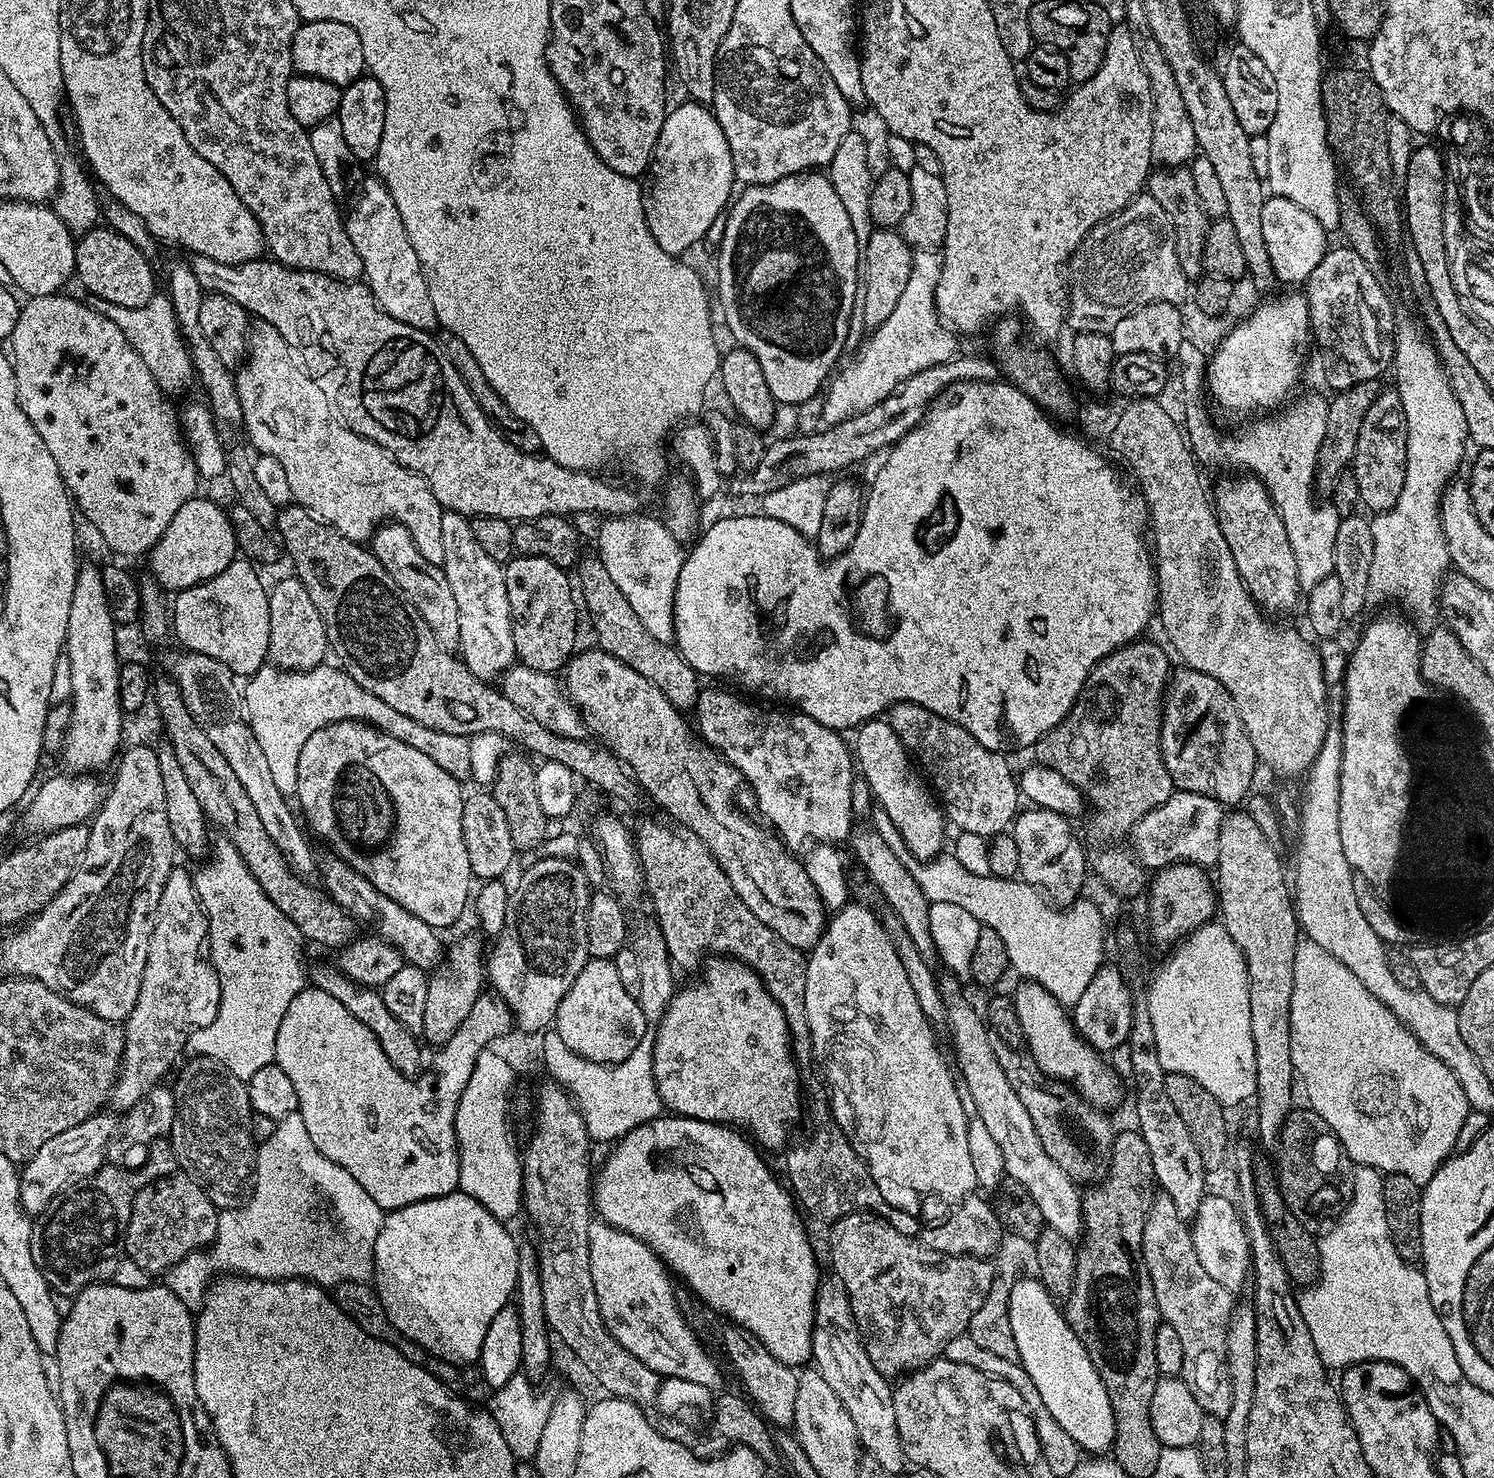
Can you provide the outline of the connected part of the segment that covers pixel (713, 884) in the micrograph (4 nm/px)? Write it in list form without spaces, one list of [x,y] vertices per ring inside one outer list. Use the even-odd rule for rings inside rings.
[[[644,820],[640,824],[638,834],[638,857],[642,867],[646,894],[652,898],[652,908],[656,911],[655,923],[666,942],[668,956],[673,965],[680,968],[699,969],[709,954],[723,954],[748,964],[760,975],[768,993],[776,999],[778,1006],[788,1019],[788,1033],[792,1036],[792,1055],[796,1058],[796,1067],[807,1070],[814,1064],[814,1049],[810,1038],[810,1026],[806,1022],[806,966],[805,953],[799,948],[790,946],[790,942],[782,942],[770,926],[758,922],[754,914],[750,914],[750,906],[742,902],[742,898],[730,886],[730,878],[718,866],[718,862],[710,854],[706,842],[698,838],[690,829],[677,826],[675,823],[663,824],[660,820]]]

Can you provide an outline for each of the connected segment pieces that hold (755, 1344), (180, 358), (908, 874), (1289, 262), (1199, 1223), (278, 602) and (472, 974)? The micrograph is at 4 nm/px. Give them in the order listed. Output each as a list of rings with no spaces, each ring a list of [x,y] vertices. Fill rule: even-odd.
[[[731,1322],[723,1326],[725,1328],[720,1332],[720,1340],[744,1383],[743,1391],[769,1425],[780,1430],[791,1429],[794,1425],[794,1398],[798,1394],[797,1369],[788,1368],[778,1362],[778,1358],[774,1358],[774,1354],[770,1354],[770,1350],[766,1350],[766,1346],[762,1346],[762,1342],[758,1342],[758,1338],[750,1334],[750,1330]]]
[[[157,294],[152,297],[146,306],[131,308],[130,306],[114,306],[114,302],[105,300],[96,300],[94,307],[97,312],[101,312],[138,350],[138,358],[146,362],[146,370],[154,374],[154,382],[169,397],[177,398],[187,390],[191,384],[194,384],[194,373],[192,371],[192,359],[188,353],[187,346],[184,345],[184,339],[180,333],[180,327],[176,321],[176,315],[172,309],[171,302],[168,301],[167,295]]]
[[[874,832],[857,833],[852,840],[854,842],[854,852],[859,862],[866,868],[867,874],[876,884],[883,898],[887,900],[891,913],[899,918],[907,934],[909,934],[914,946],[921,955],[922,962],[926,966],[934,969],[939,967],[939,956],[937,947],[934,946],[934,940],[929,932],[930,903],[922,894],[920,883],[917,882],[912,870],[908,870],[898,860],[893,850],[886,844],[885,840]]]
[[[1269,195],[1262,206],[1262,238],[1266,241],[1266,254],[1270,254],[1270,262],[1275,277],[1280,279],[1288,286],[1300,286],[1308,279],[1310,270],[1314,270],[1314,266],[1318,266],[1318,262],[1322,262],[1322,258],[1330,247],[1330,233],[1322,226],[1322,222],[1318,222],[1318,218],[1306,210],[1302,210],[1302,206],[1297,206],[1295,202],[1290,202],[1290,198],[1282,198],[1281,196]]]
[[[1205,1195],[1196,1215],[1190,1220],[1190,1231],[1198,1262],[1202,1262],[1206,1274],[1210,1274],[1210,1278],[1215,1278],[1220,1285],[1226,1286],[1228,1292],[1236,1294],[1243,1284],[1245,1287],[1249,1283],[1252,1255],[1246,1232],[1240,1222],[1240,1213],[1229,1197],[1228,1200],[1224,1196]]]
[[[295,574],[268,589],[268,605],[270,606],[268,660],[286,672],[307,672],[309,668],[316,668],[325,663],[330,652],[328,635],[322,626],[318,606],[310,602],[306,586]]]
[[[464,936],[447,945],[446,959],[431,973],[426,994],[426,1011],[422,1017],[422,1040],[425,1045],[443,1046],[454,1030],[466,1022],[466,1014],[474,1010],[474,1002],[486,988],[486,944],[476,936]]]

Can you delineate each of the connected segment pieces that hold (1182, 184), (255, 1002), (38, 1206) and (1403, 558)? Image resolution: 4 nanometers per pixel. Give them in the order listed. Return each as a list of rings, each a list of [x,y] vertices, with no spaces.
[[[1160,166],[1149,175],[1146,185],[1147,195],[1154,198],[1166,210],[1174,226],[1174,246],[1178,250],[1178,266],[1190,282],[1196,282],[1205,275],[1203,248],[1206,246],[1210,217],[1202,210],[1202,201],[1198,198],[1198,189],[1194,187],[1191,167]]]
[[[220,838],[216,844],[216,860],[209,862],[205,868],[195,869],[196,893],[200,895],[200,904],[208,916],[207,951],[210,963],[216,970],[220,983],[220,1005],[218,1014],[210,1026],[193,1027],[192,1033],[186,1038],[184,1052],[189,1057],[205,1056],[214,1058],[230,1074],[247,1082],[251,1076],[258,1074],[262,1066],[273,1063],[274,1038],[278,1038],[278,1026],[282,1026],[282,1018],[290,1007],[290,1002],[306,987],[306,968],[300,961],[300,944],[302,937],[298,926],[270,902],[270,898],[258,886],[254,874],[242,862],[238,850],[227,838]]]
[[[97,1114],[62,1134],[54,1134],[50,1142],[34,1154],[20,1172],[20,1205],[29,1214],[39,1214],[47,1204],[65,1188],[77,1184],[88,1176],[93,1176],[98,1169],[105,1167],[108,1145],[116,1135],[117,1117],[112,1114]]]
[[[1419,323],[1396,325],[1396,349],[1392,355],[1391,371],[1396,372],[1394,387],[1402,398],[1402,410],[1406,422],[1405,485],[1398,500],[1390,509],[1377,512],[1370,520],[1370,534],[1374,534],[1374,562],[1370,562],[1370,586],[1368,595],[1375,600],[1393,600],[1405,608],[1403,611],[1414,621],[1417,632],[1427,634],[1438,626],[1438,601],[1440,585],[1449,573],[1448,543],[1440,521],[1440,501],[1444,490],[1452,483],[1460,463],[1464,460],[1464,444],[1469,443],[1466,417],[1455,397],[1448,376],[1433,347]]]

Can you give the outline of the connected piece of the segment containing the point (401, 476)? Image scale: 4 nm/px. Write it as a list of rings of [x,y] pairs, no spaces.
[[[263,322],[257,323],[257,325],[257,328],[255,325],[249,331],[248,355],[243,361],[242,367],[235,373],[238,402],[242,402],[243,431],[245,433],[248,432],[248,440],[257,448],[255,451],[259,455],[278,458],[278,463],[286,470],[293,501],[299,507],[305,508],[307,512],[312,513],[316,519],[323,520],[325,524],[330,525],[334,531],[340,532],[346,538],[357,542],[371,541],[372,533],[385,522],[406,526],[406,530],[410,530],[410,534],[414,538],[418,550],[422,550],[422,558],[426,558],[426,562],[443,565],[446,546],[442,546],[442,518],[444,517],[445,509],[441,508],[438,498],[434,498],[432,487],[418,473],[411,472],[409,468],[401,466],[382,446],[378,446],[373,440],[362,438],[354,430],[346,427],[344,421],[336,415],[332,407],[332,401],[326,398],[322,386],[318,386],[318,382],[314,382],[314,378],[310,378],[310,370],[306,370],[306,362],[302,358],[302,354],[298,354],[298,350],[294,350],[294,346],[290,346],[290,342],[286,342],[286,338],[282,338],[282,334],[278,334],[278,330],[274,325]]]

